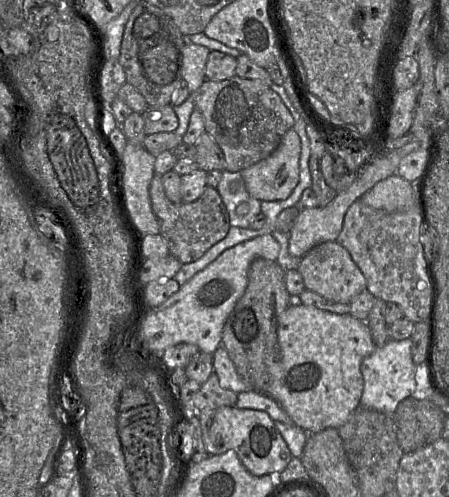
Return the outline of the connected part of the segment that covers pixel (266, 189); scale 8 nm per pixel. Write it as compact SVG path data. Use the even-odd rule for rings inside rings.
M291 128L282 137L275 151L267 158L240 171L249 195L260 201L279 201L287 199L297 186L299 176L299 159L301 140Z

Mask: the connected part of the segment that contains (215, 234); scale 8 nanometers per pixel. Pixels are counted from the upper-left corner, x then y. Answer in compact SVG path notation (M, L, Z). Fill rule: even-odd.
M155 175L149 187L152 210L159 223L160 235L165 240L170 255L182 264L201 258L214 244L225 238L229 228L229 214L216 188L206 186L203 194L190 203L173 203L165 195L162 177Z

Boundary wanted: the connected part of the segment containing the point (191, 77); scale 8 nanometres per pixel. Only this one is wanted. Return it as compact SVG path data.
M186 42L181 53L181 76L190 93L195 92L206 80L205 65L210 50L202 45Z

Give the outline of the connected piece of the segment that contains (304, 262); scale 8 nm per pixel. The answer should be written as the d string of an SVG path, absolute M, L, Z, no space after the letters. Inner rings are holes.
M326 241L314 246L301 258L297 270L303 277L306 289L336 303L349 304L356 295L367 289L367 281L362 271L353 261L349 251L337 241Z

